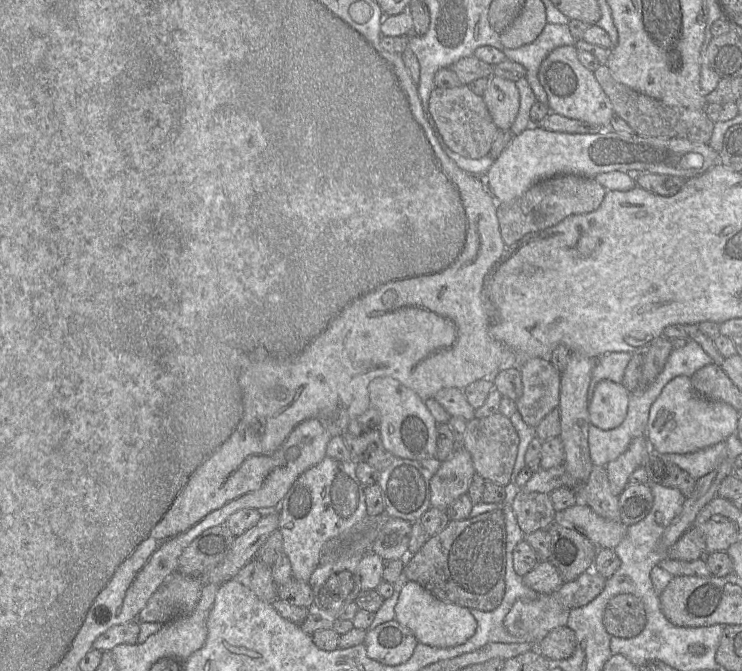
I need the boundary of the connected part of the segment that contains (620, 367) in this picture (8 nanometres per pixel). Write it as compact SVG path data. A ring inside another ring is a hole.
M612 352L597 358L588 388L588 404L592 400L596 385L602 380L610 380L615 383L622 383L625 369L632 356L632 354L627 352Z

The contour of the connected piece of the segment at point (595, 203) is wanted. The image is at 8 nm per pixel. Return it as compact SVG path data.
M558 175L533 185L520 198L508 203L497 203L497 217L506 247L512 247L525 235L552 227L566 217L597 210L607 190L594 178L578 175Z

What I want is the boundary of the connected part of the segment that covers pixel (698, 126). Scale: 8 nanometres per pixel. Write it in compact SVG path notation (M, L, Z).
M607 64L600 65L593 72L595 78L610 99L615 114L624 119L634 132L641 136L650 137L677 137L693 142L709 144L714 122L708 117L704 109L689 109L683 106L669 106L661 101L637 92L616 81Z

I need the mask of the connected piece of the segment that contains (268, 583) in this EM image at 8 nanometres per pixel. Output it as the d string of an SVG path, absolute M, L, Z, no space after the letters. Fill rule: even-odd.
M253 559L232 578L249 588L260 600L272 604L277 599L277 585L272 578L272 567Z

